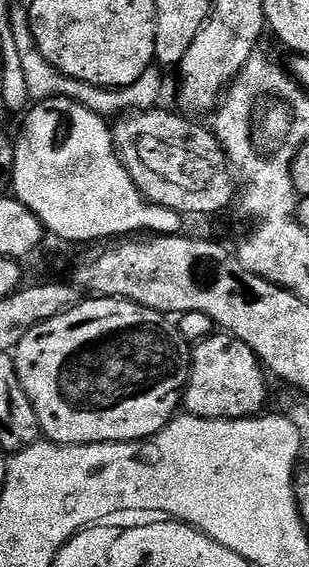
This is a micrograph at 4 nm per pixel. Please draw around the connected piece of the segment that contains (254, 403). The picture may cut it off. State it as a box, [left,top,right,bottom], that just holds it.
[185,332,267,418]

